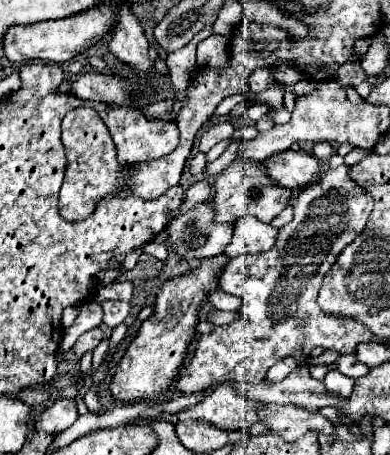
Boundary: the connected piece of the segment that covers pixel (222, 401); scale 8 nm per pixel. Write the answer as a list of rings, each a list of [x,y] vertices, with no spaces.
[[[223,383],[195,407],[189,407],[173,415],[163,415],[161,419],[171,421],[175,425],[181,421],[199,419],[223,431],[237,431],[237,429],[249,429],[251,423],[257,421],[255,407],[257,407],[255,401],[245,399],[229,383]]]

